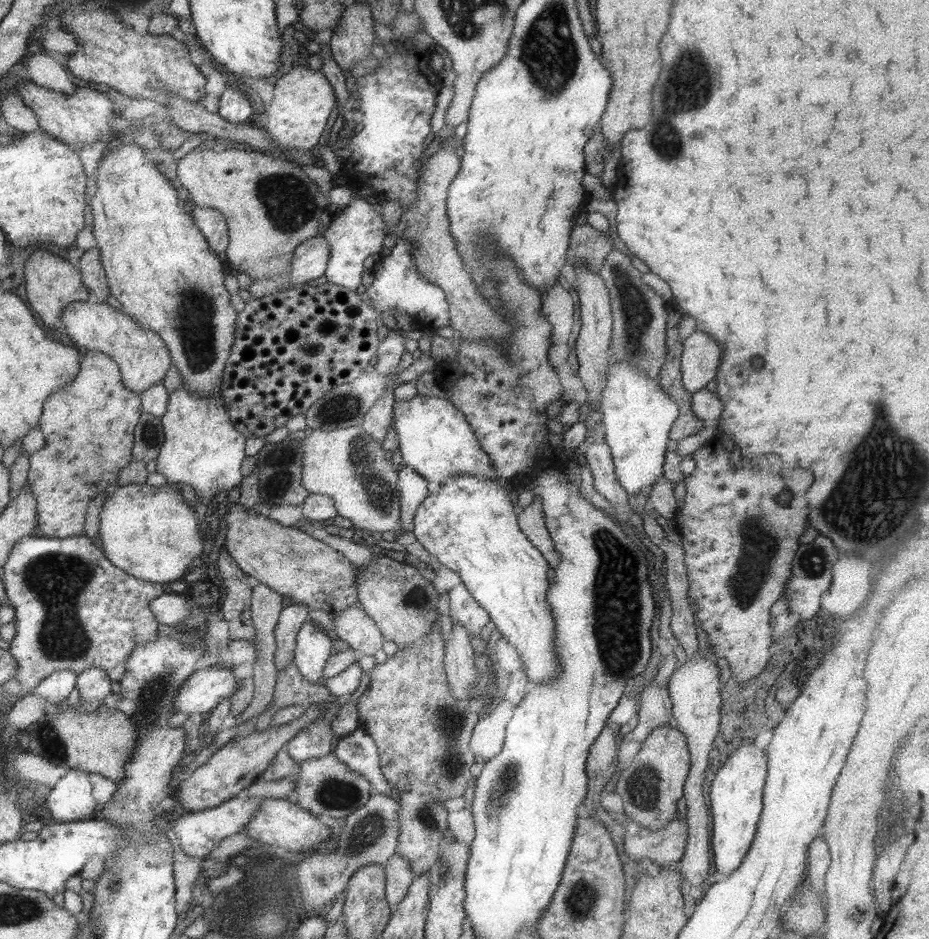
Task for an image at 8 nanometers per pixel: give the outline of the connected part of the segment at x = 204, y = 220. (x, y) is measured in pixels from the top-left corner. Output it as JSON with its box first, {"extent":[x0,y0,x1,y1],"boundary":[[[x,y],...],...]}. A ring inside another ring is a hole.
{"extent":[191,206,230,254],"boundary":[[[194,206],[191,218],[206,238],[212,251],[216,254],[226,252],[230,236],[224,216],[218,210]]]}

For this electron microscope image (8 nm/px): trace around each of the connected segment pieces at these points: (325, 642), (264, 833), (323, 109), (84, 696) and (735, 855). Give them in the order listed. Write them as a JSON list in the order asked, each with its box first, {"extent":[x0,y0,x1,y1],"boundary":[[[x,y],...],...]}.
[{"extent":[293,619,334,685],"boundary":[[[308,619],[298,632],[296,644],[293,664],[308,682],[317,685],[320,677],[322,677],[322,671],[324,671],[324,666],[329,656],[334,654],[331,639],[321,632],[320,626]]]},{"extent":[244,799,332,852],"boundary":[[[262,799],[258,813],[244,825],[248,836],[260,844],[284,848],[300,848],[304,852],[313,852],[320,842],[330,839],[332,832],[330,826],[326,826],[318,819],[318,816],[310,814],[308,810],[300,808],[297,803],[291,803],[286,799]]]},{"extent":[265,66,336,150],"boundary":[[[294,66],[287,74],[278,79],[274,87],[274,99],[265,110],[265,128],[270,139],[286,149],[312,150],[323,142],[324,128],[330,113],[336,105],[334,88],[321,70],[310,70],[305,66]]]},{"extent":[77,668,113,708],"boundary":[[[88,668],[77,675],[77,684],[80,691],[81,705],[90,708],[101,707],[103,699],[112,694],[113,680],[100,668]]]},{"extent":[708,740,768,876],"boundary":[[[746,740],[733,751],[726,763],[717,770],[708,798],[712,810],[711,841],[714,868],[730,876],[744,860],[756,836],[764,806],[764,785],[767,777],[768,757],[752,741]]]}]

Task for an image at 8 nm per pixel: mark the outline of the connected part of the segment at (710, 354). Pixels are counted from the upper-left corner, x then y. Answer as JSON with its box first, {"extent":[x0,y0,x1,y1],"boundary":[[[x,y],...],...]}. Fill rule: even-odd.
{"extent":[681,331,722,394],"boundary":[[[694,331],[683,341],[681,376],[684,388],[692,394],[704,389],[718,374],[722,346],[709,334]]]}

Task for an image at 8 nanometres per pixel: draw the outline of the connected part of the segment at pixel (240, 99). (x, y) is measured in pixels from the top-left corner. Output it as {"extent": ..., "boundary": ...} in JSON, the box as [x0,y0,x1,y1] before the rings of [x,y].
{"extent":[219,86,256,124],"boundary":[[[230,86],[224,89],[224,93],[220,97],[219,115],[232,124],[253,122],[256,117],[250,99],[239,89]]]}

